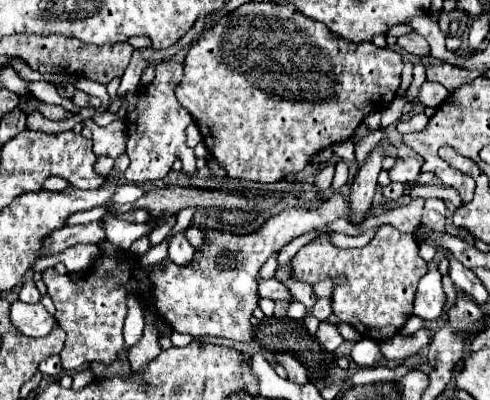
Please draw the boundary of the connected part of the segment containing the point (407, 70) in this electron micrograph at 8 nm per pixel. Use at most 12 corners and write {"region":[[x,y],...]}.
{"region":[[406,61],[398,95],[404,95],[412,83],[412,63]]}

